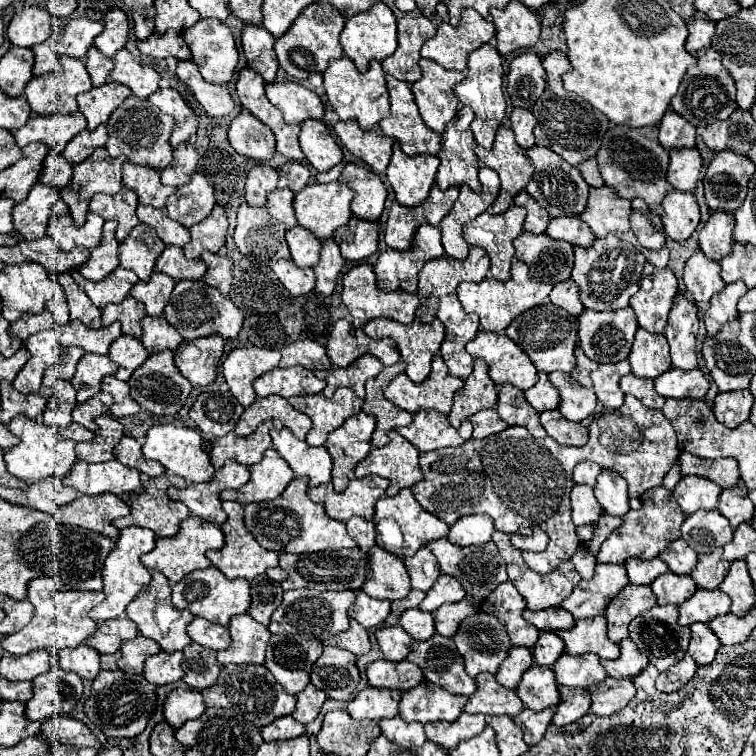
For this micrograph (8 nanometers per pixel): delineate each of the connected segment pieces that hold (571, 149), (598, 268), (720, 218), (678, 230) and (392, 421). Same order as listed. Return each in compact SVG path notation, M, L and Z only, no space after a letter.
M554 50L542 58L542 64L548 74L548 86L544 94L538 98L538 102L532 106L532 114L536 116L536 128L534 128L536 146L550 148L556 154L560 154L568 164L578 166L580 162L596 156L602 144L602 138L608 130L608 118L604 118L604 114L598 114L598 110L594 110L578 94L564 90L562 76L572 70L566 54L562 54L560 50Z
M614 234L594 240L590 248L574 248L574 254L576 262L572 270L572 280L580 288L582 304L590 310L628 308L628 300L640 290L638 282L646 264L644 254L636 246L618 240Z
M728 212L710 214L708 222L700 230L700 250L710 260L722 260L732 250L734 216Z
M670 190L662 202L662 208L662 226L666 236L678 242L688 240L700 222L700 210L694 194L680 194Z
M400 360L398 364L384 368L382 374L378 374L370 382L366 382L366 398L364 398L362 410L376 418L376 430L372 434L374 448L382 448L390 442L390 438L388 438L390 430L396 430L400 426L410 426L410 422L412 422L410 412L394 406L392 402L388 402L384 398L384 388L404 370L406 370L406 364L404 364L404 360Z

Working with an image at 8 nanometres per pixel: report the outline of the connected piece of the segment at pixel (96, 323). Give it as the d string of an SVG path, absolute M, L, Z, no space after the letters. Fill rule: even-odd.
M68 272L60 274L60 286L66 294L66 302L68 302L68 310L70 310L70 320L80 320L84 322L88 328L100 328L100 310L92 304L92 300L88 298L88 294L72 280L72 276Z

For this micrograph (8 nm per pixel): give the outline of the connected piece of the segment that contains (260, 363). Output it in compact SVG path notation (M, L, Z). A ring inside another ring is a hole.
M236 348L232 350L222 368L224 368L224 380L230 386L230 392L234 398L246 408L256 400L256 392L252 388L252 382L260 378L262 374L278 368L280 352L278 350L266 350L266 348Z

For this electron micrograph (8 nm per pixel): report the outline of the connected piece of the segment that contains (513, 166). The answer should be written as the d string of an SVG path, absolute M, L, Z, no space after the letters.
M500 128L492 150L476 146L476 156L480 166L488 166L500 176L500 194L492 204L494 214L502 214L512 206L512 198L526 188L532 180L532 166L524 150L516 144L514 132L510 128Z

